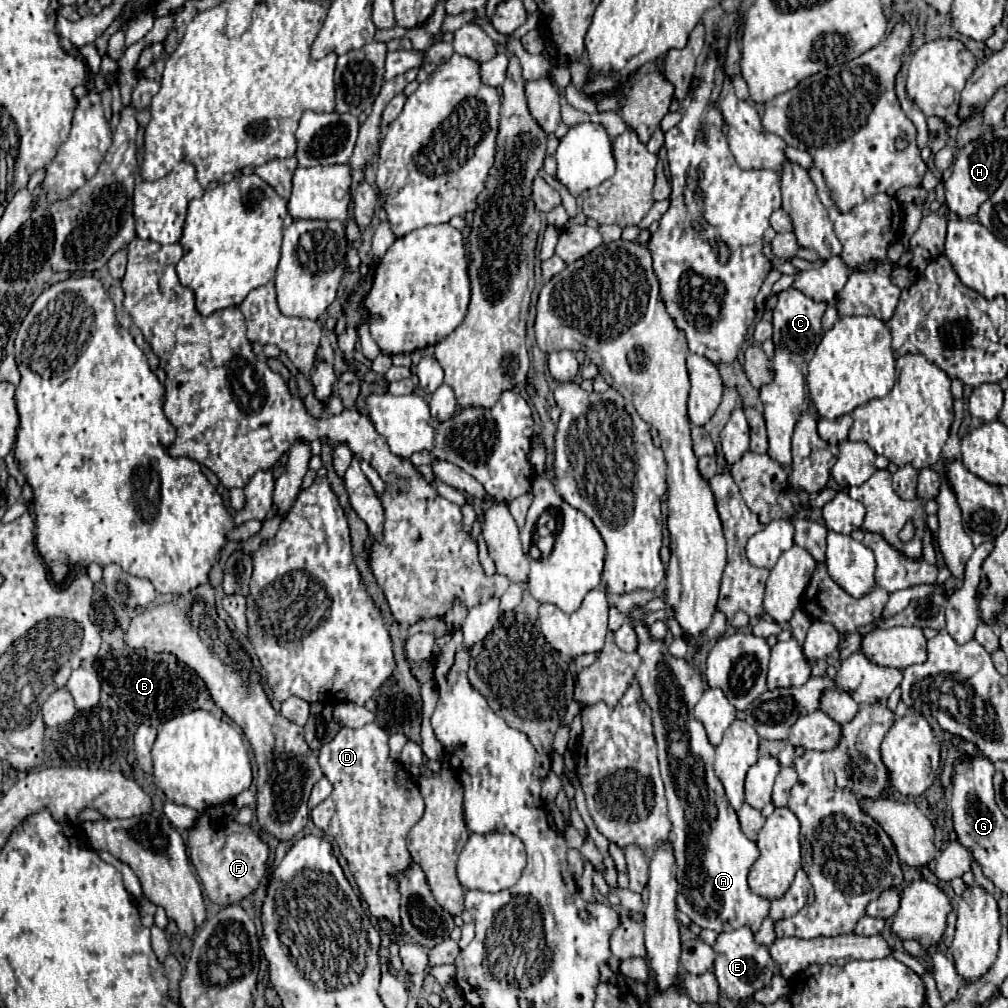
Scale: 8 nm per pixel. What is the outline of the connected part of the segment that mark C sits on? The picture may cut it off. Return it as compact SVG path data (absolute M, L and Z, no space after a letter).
M783 290L777 294L779 302L773 310L773 342L775 342L775 360L773 360L773 372L775 378L771 384L761 388L761 402L763 402L763 414L767 422L767 434L769 434L769 456L777 460L781 466L791 466L791 436L795 422L799 420L801 412L805 410L805 376L801 362L809 362L811 354L815 354L817 340L821 340L821 316L827 308L827 304L813 302L799 290Z

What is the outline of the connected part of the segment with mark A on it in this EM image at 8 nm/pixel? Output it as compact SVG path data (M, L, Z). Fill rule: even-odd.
M635 606L627 618L639 640L637 654L641 656L641 666L637 668L635 682L641 688L643 702L651 708L661 778L667 790L669 820L673 824L673 854L679 882L677 908L701 928L729 932L747 924L757 932L769 914L771 902L749 890L747 874L759 858L759 848L739 828L737 814L729 806L723 784L713 770L715 746L693 714L693 706L701 698L705 684L691 660L673 658L665 642L649 634L643 606Z

